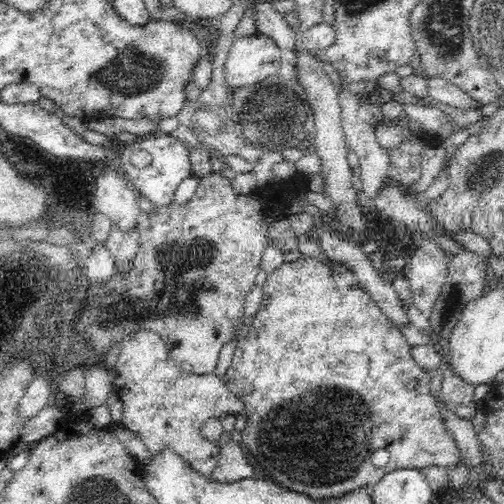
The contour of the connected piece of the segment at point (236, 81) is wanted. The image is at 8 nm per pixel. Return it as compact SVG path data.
M256 32L250 36L234 38L224 65L223 75L226 86L232 92L236 88L244 88L244 86L248 86L249 84L260 81L266 82L269 76L278 74L281 64L282 49L269 36Z

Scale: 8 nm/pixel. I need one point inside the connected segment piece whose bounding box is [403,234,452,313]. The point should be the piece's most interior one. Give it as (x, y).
(427, 269)

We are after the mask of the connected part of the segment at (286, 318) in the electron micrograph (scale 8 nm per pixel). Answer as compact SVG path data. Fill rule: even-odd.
M300 257L299 259L296 262L284 262L280 268L267 274L266 282L261 285L262 301L257 313L253 316L248 334L239 340L231 365L225 372L226 386L234 396L242 399L245 406L247 421L244 430L241 431L242 444L248 446L248 450L254 454L254 458L270 474L272 483L278 482L280 487L306 494L313 499L324 500L339 497L341 494L352 492L358 487L374 486L392 470L405 469L406 467L422 469L432 465L448 468L452 465L460 465L461 450L458 450L454 439L446 432L437 401L430 393L433 381L429 372L418 366L412 358L410 352L413 346L408 344L403 332L382 312L378 303L370 297L370 293L362 289L355 273L348 266L331 259L317 260L314 257ZM412 380L417 380L418 388L410 385ZM380 448L388 450L390 456L385 466L376 467L370 456Z

